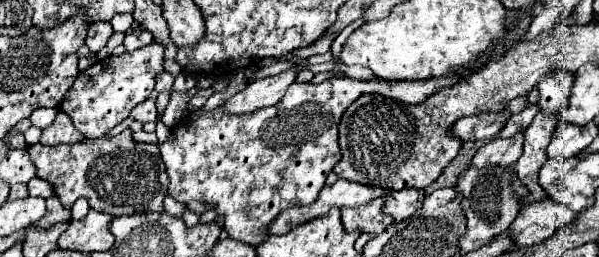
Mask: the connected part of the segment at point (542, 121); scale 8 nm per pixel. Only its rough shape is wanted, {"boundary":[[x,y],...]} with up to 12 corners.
{"boundary":[[538,111],[524,131],[522,157],[510,169],[530,191],[546,199],[538,171],[548,159],[558,115]]}

